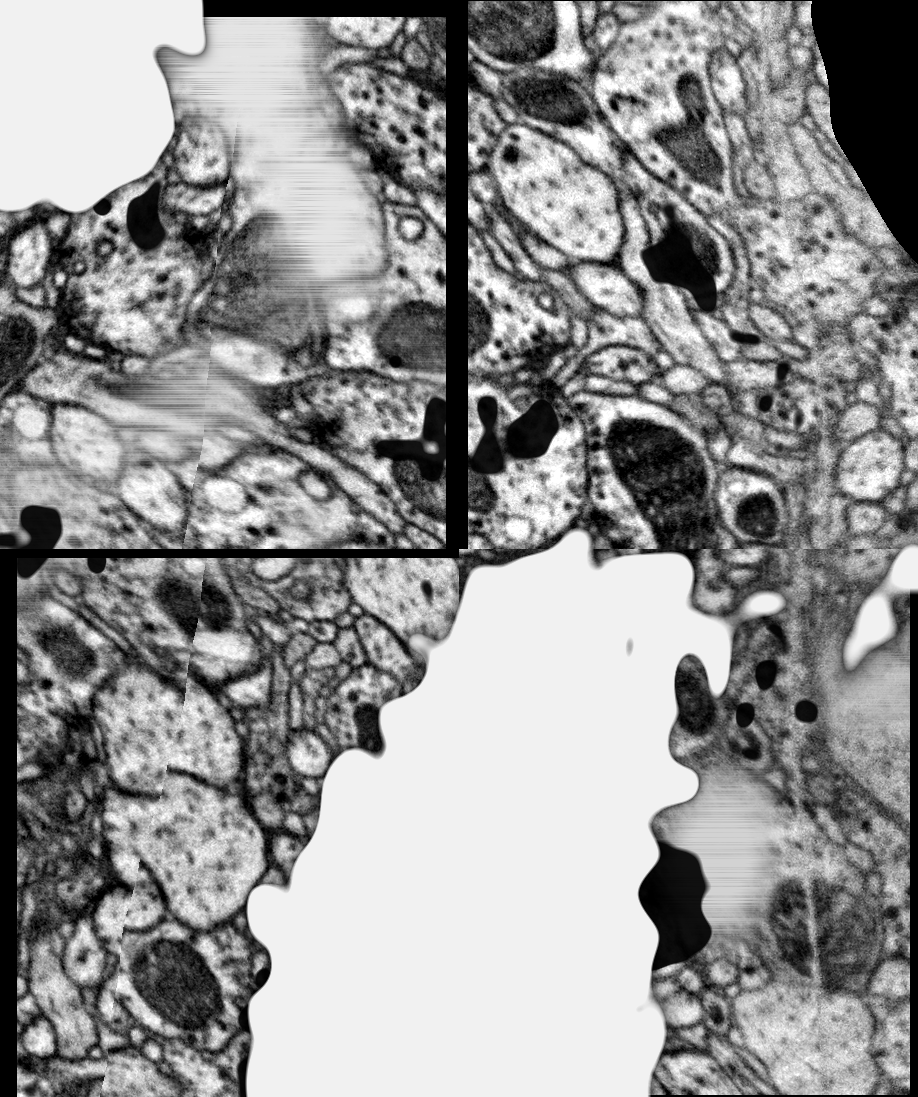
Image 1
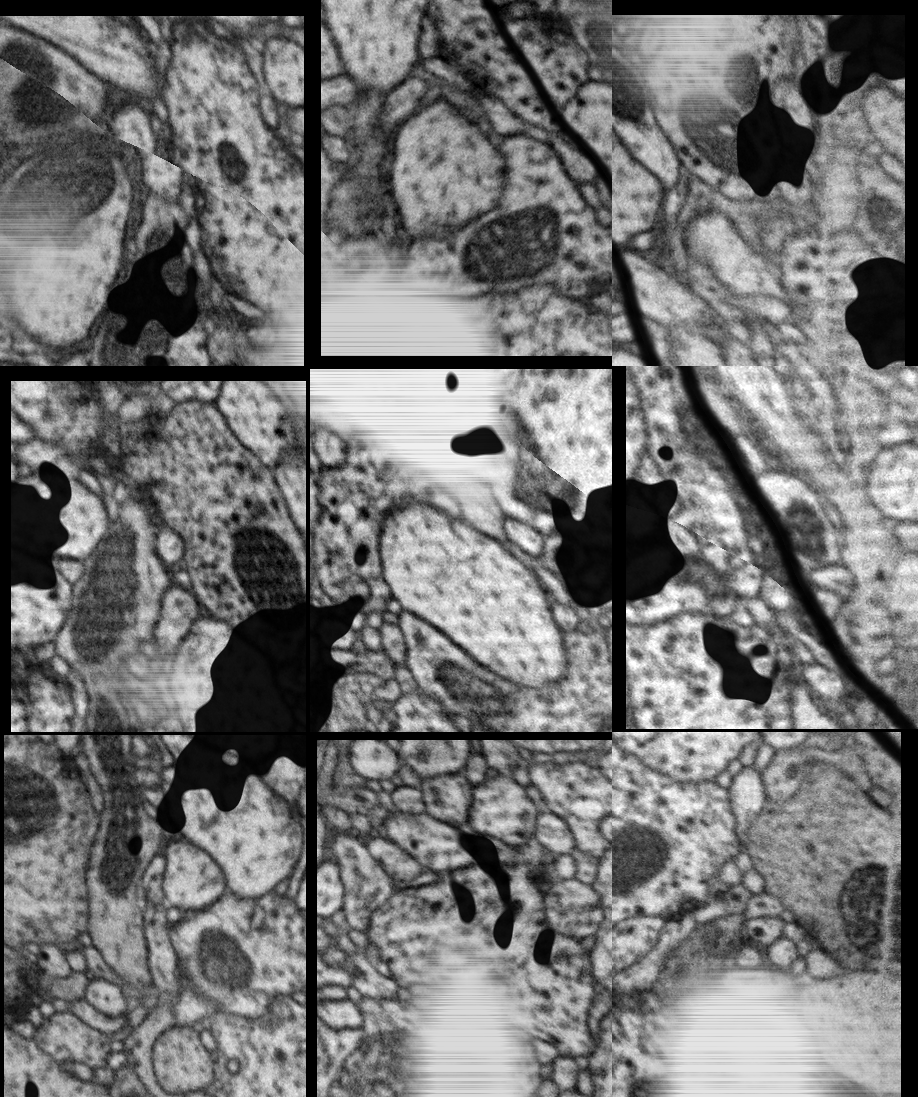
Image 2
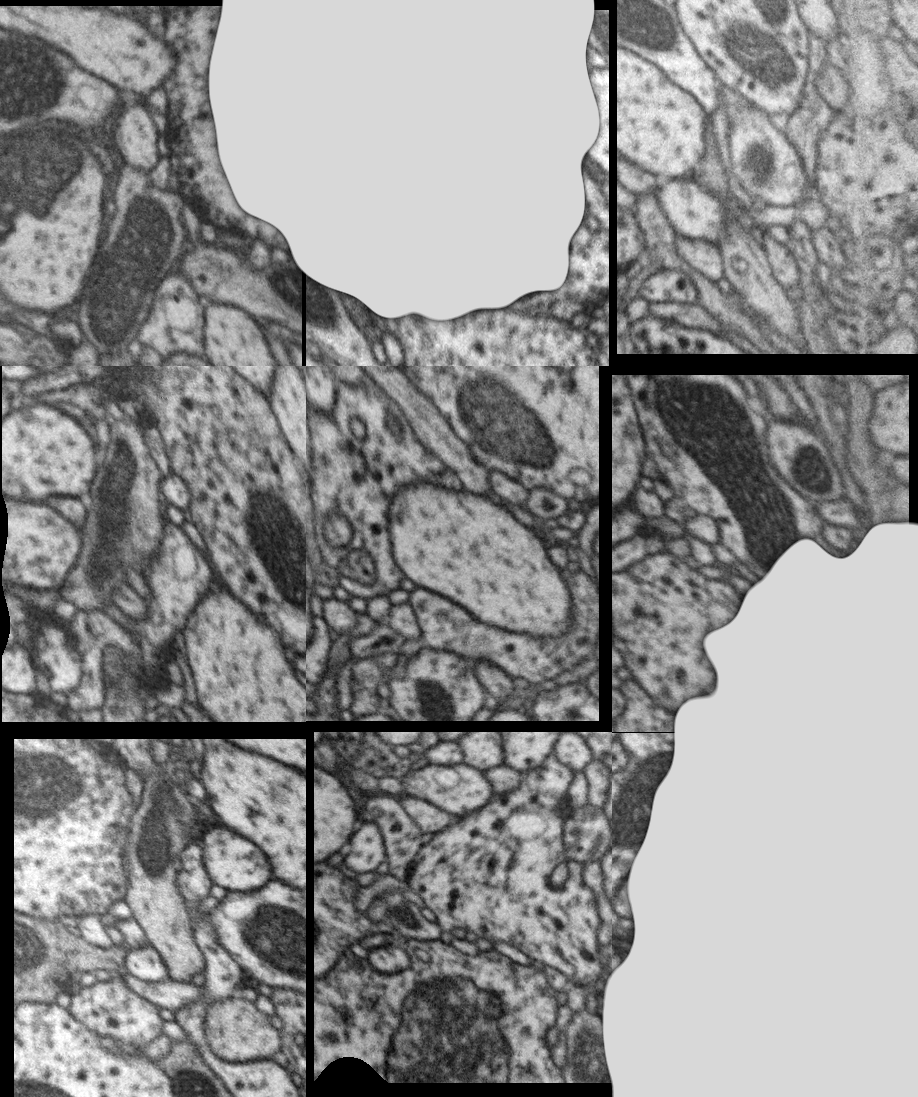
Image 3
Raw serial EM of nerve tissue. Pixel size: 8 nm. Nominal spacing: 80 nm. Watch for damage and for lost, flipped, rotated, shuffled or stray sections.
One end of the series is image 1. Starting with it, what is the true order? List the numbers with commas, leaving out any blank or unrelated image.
1, 3, 2

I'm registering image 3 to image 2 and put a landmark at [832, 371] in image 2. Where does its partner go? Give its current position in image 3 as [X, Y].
[843, 292]

